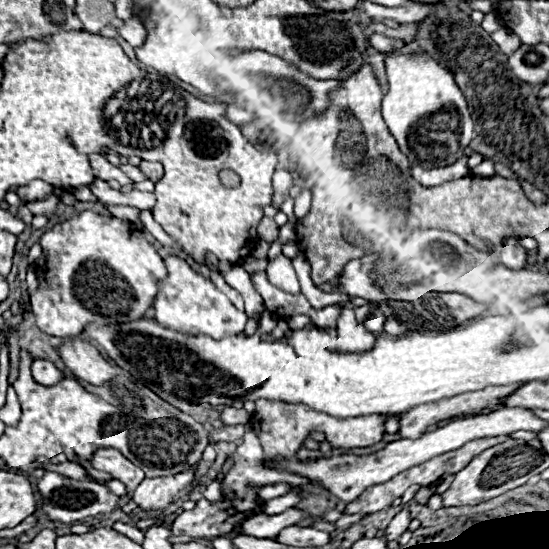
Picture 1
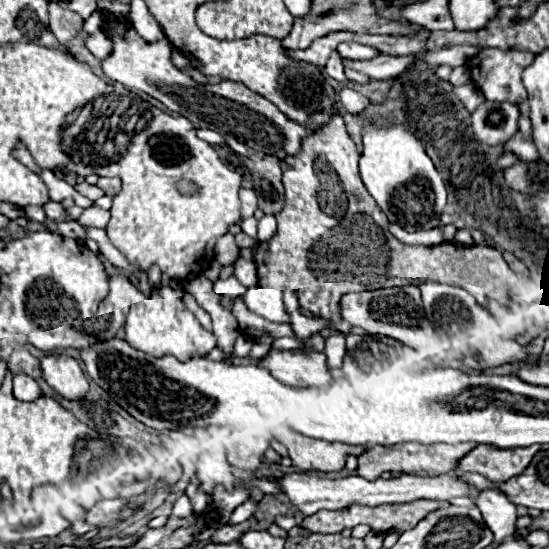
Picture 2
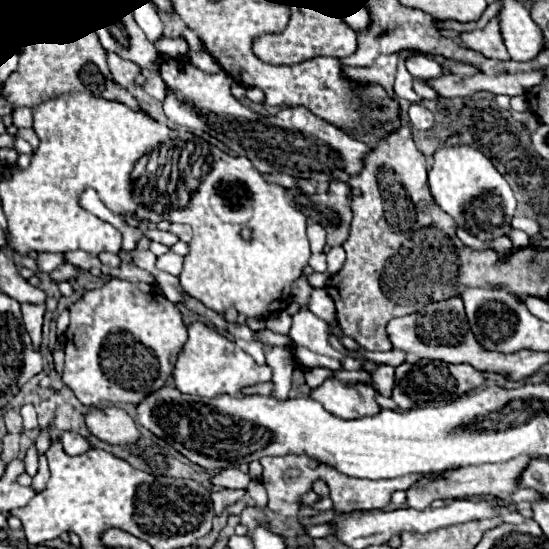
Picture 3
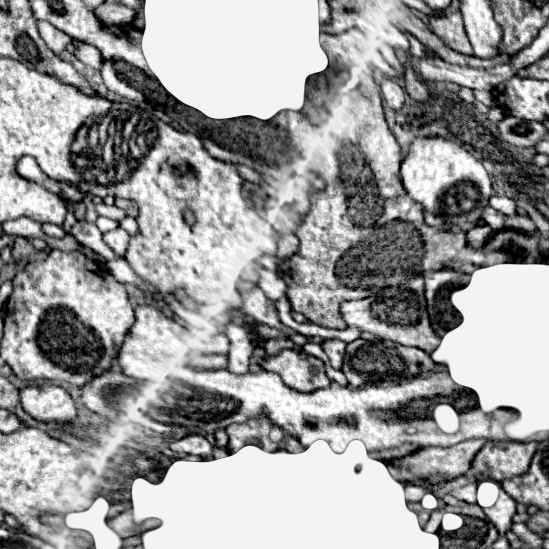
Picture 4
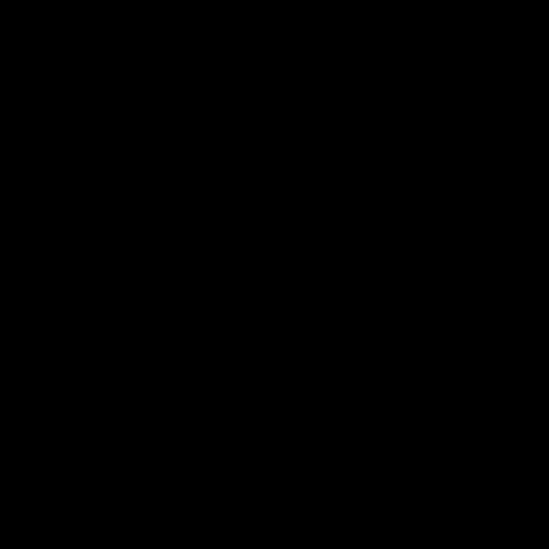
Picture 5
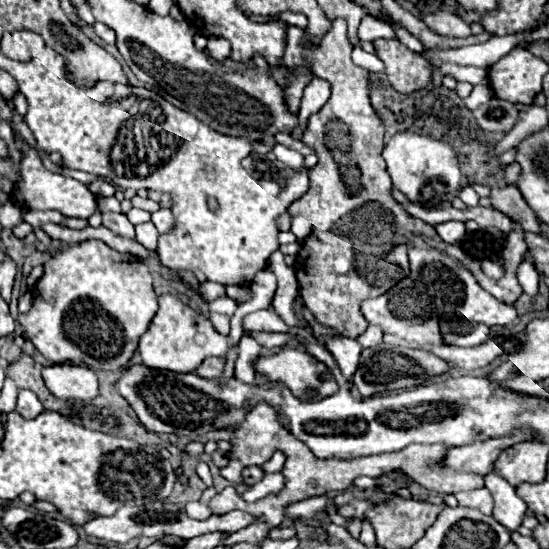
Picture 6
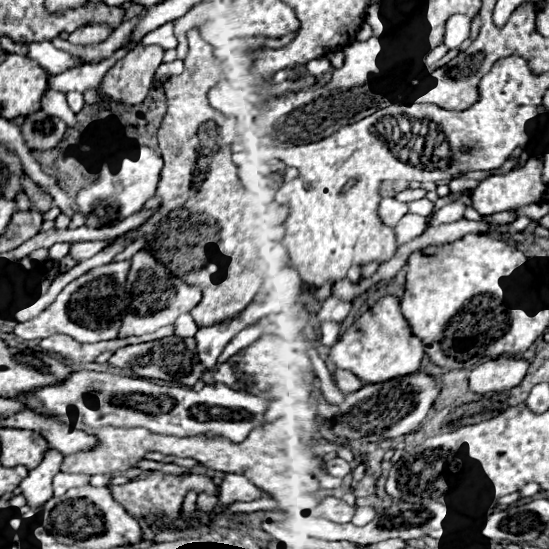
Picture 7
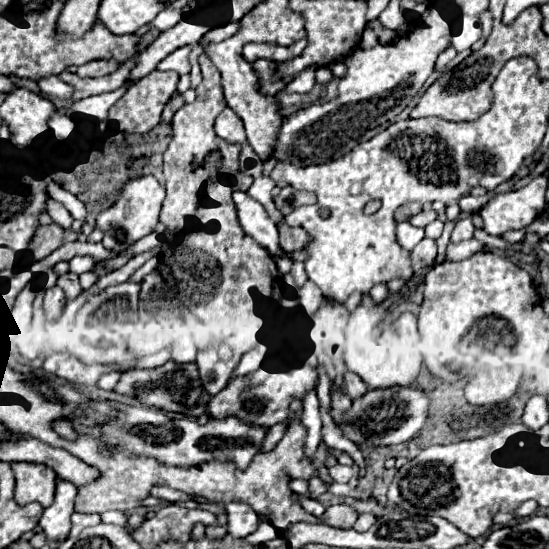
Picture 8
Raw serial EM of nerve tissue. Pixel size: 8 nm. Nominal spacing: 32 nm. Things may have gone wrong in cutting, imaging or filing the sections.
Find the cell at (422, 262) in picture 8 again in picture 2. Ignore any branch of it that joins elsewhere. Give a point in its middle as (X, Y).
(94, 217)

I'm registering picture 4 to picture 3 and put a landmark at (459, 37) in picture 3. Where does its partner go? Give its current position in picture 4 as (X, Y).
(429, 20)

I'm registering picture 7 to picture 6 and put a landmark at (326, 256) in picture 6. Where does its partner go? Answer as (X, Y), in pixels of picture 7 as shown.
(246, 233)

